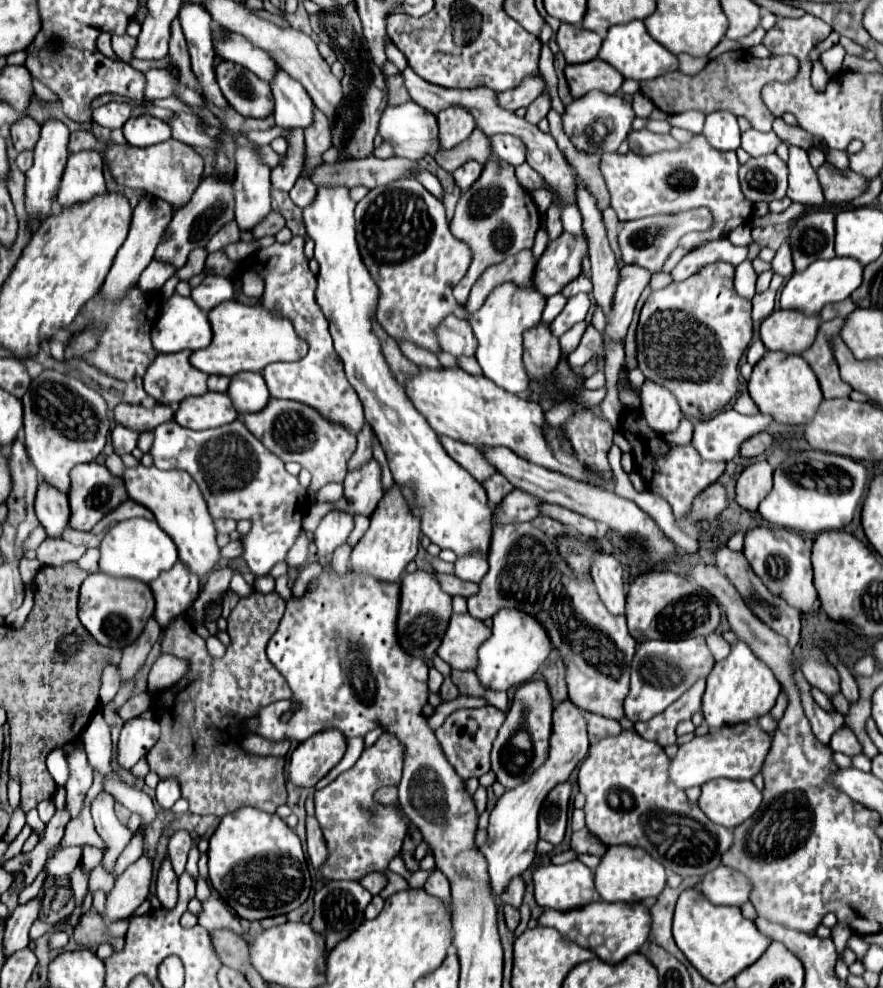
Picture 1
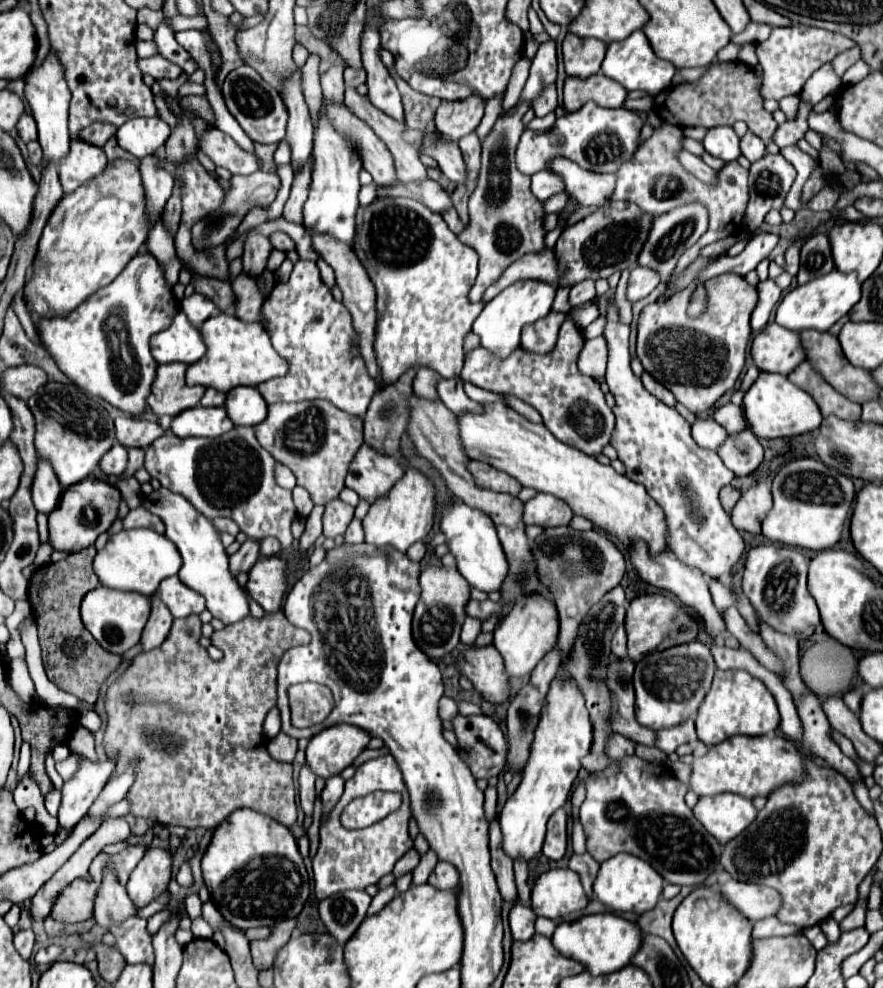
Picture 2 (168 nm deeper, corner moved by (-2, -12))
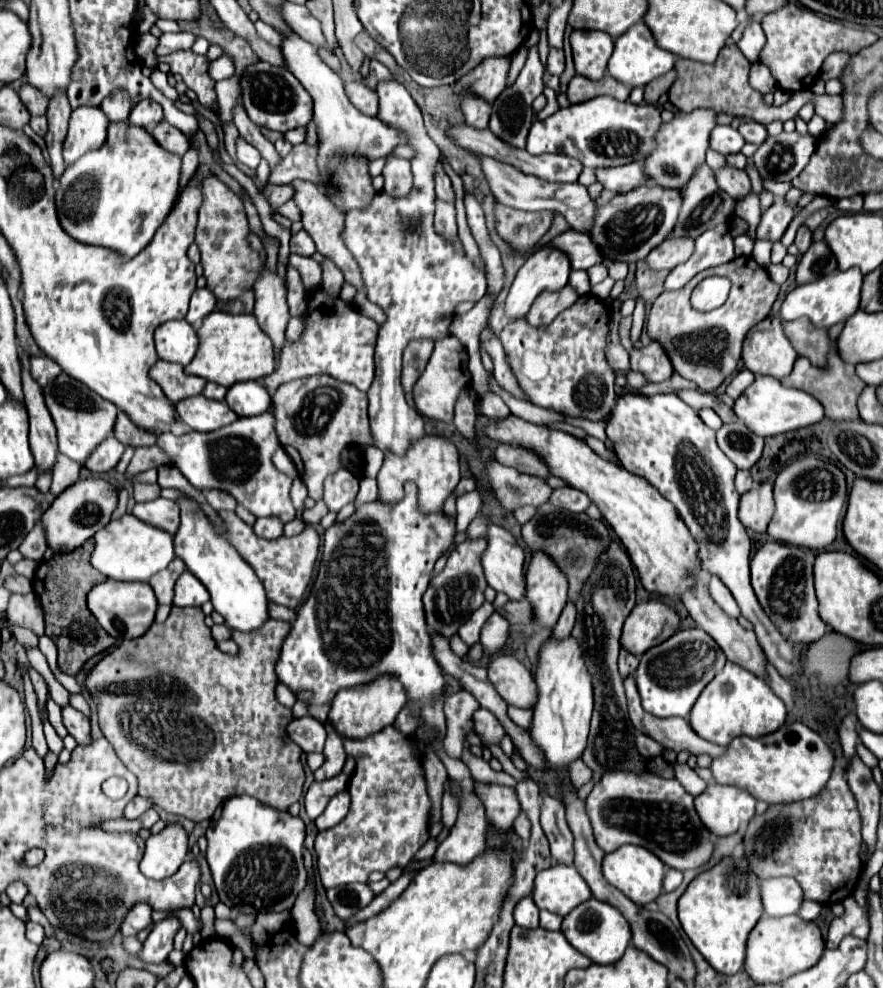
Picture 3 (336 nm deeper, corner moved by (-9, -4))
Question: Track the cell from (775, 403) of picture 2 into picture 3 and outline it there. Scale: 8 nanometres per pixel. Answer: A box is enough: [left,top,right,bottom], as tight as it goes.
[733,376,825,436]

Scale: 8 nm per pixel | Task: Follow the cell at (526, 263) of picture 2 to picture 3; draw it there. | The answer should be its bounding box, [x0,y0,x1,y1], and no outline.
[547,228,601,270]

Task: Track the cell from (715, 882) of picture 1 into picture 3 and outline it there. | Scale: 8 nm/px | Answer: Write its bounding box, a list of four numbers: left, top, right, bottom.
[759,878,803,916]

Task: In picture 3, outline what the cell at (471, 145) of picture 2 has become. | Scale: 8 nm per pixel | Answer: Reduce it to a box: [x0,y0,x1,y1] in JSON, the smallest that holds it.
[461,94,491,130]

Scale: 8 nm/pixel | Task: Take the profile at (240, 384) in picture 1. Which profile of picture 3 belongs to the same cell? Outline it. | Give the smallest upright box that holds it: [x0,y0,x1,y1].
[225,380,271,416]

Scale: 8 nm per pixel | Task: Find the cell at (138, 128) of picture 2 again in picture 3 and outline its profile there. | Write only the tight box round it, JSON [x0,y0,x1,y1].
[129,102,163,130]

